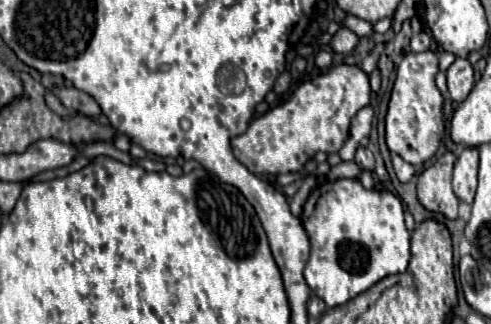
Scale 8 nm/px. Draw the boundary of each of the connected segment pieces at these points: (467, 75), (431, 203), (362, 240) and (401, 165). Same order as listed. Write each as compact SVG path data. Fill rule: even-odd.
M457 58L447 70L447 90L451 100L463 102L475 84L473 68L465 58Z
M445 152L417 178L417 198L421 206L429 212L443 214L447 220L457 218L457 204L459 204L459 200L451 190L453 164L455 156L451 152Z
M359 180L323 182L307 198L301 222L311 242L305 282L327 308L345 304L391 274L403 274L411 260L405 210L389 190L365 190Z
M391 154L391 158L393 158L393 170L395 170L399 182L409 182L409 180L413 180L415 168L413 168L409 162L405 162L401 156L397 156L397 154Z

